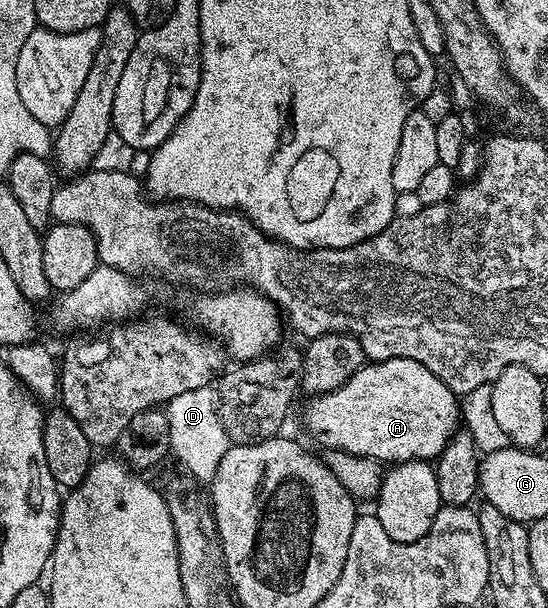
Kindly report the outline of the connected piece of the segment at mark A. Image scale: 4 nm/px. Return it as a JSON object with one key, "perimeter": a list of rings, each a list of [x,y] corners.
{"perimeter":[[[413,358],[368,362],[361,370],[354,372],[340,388],[323,396],[316,396],[310,403],[303,416],[303,424],[323,450],[368,456],[380,462],[391,460],[392,465],[413,460],[434,461],[441,450],[445,450],[461,424],[459,400],[455,392],[449,390],[449,386],[445,386],[445,382],[437,378],[437,374],[425,370],[421,362],[413,362]]]}

